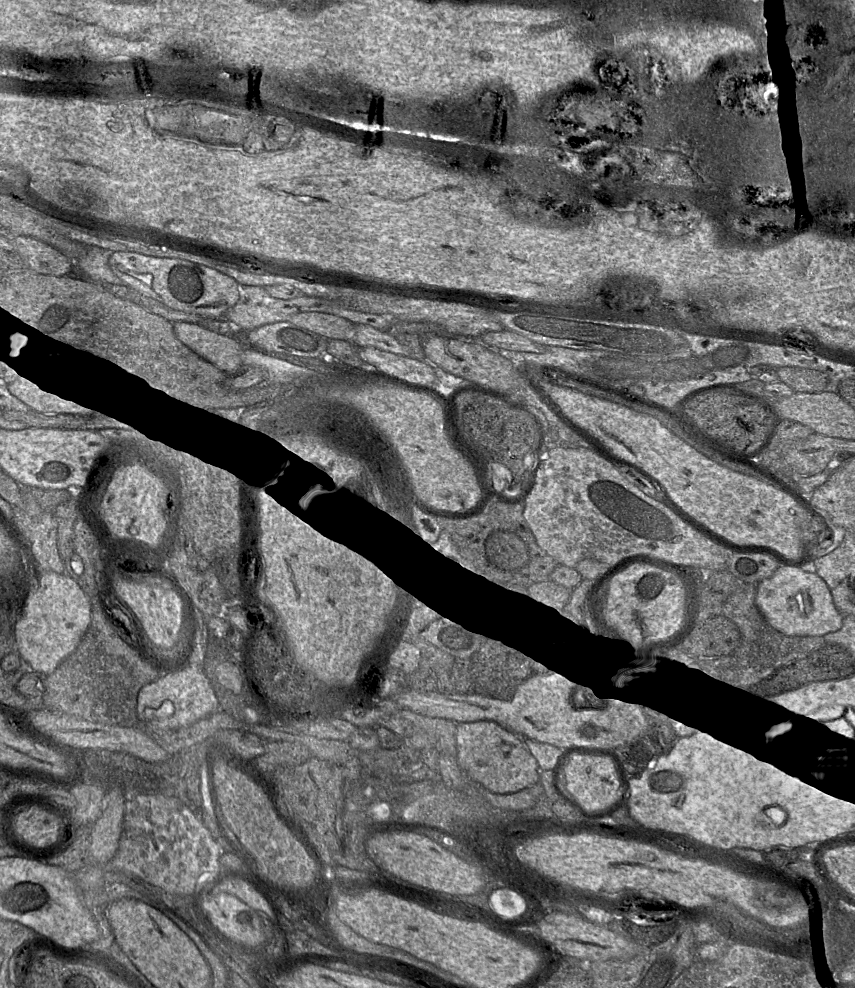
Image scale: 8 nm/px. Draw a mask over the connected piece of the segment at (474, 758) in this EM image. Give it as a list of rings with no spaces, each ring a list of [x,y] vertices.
[[[480,720],[457,724],[457,761],[471,782],[496,794],[511,794],[540,781],[541,769],[525,743],[525,737],[495,721]]]

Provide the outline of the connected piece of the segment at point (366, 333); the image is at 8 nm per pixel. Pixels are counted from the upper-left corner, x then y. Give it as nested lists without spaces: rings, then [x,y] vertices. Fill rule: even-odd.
[[[354,324],[352,343],[358,348],[373,347],[381,351],[411,357],[410,349],[402,345],[394,336],[368,325]]]

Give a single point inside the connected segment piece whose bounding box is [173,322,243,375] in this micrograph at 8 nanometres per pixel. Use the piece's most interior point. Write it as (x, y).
(224, 352)

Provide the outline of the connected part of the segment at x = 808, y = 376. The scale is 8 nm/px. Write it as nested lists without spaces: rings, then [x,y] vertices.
[[[785,366],[777,369],[778,380],[797,393],[819,393],[827,390],[826,375],[820,371]]]

